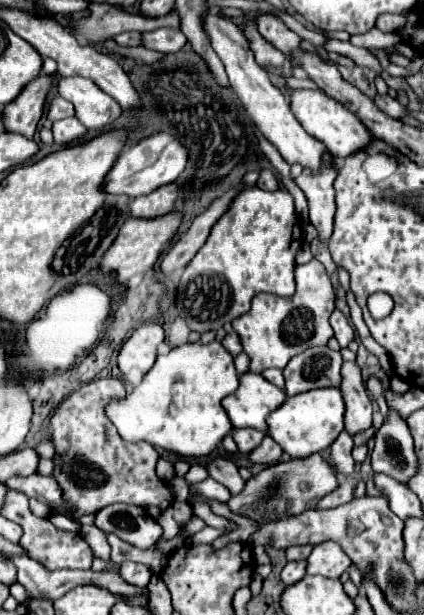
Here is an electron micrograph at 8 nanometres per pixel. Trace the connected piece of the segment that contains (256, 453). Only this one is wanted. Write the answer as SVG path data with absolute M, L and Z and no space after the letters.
M264 436L264 440L260 442L260 446L256 446L248 454L248 460L252 464L276 464L282 458L282 454L284 454L282 448L270 436Z

